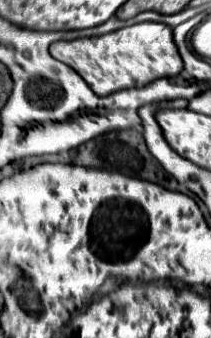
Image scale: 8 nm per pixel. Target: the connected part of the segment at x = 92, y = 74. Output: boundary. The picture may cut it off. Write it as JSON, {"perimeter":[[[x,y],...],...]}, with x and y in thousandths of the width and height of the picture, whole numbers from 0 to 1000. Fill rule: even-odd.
{"perimeter":[[[654,68],[531,92],[521,104],[265,121],[237,133],[237,157],[379,216],[427,263],[474,287],[616,257],[682,257],[739,234],[815,228],[863,210],[863,175],[815,115],[815,86],[768,68]]]}

